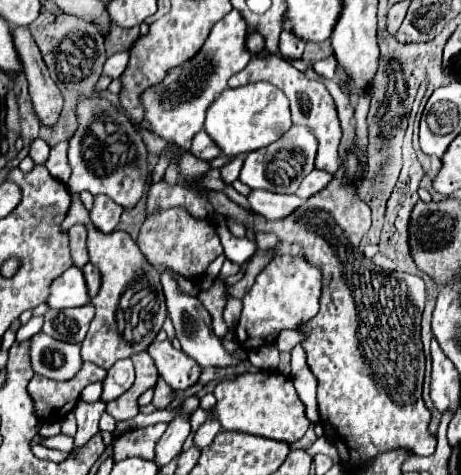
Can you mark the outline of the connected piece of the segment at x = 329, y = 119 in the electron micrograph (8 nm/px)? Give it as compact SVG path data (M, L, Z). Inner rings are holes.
M269 54L269 56L253 56L253 60L241 70L237 72L235 76L231 76L229 80L229 86L231 88L237 88L237 86L243 86L243 84L249 84L249 82L259 82L259 80L265 80L265 82L271 82L273 86L277 86L291 102L291 118L293 118L293 124L299 124L299 126L309 126L311 132L315 132L317 136L317 160L315 160L315 166L319 170L327 170L331 174L335 174L337 166L339 166L339 154L337 154L337 148L339 148L339 142L342 138L342 129L339 126L339 116L337 116L337 108L335 108L335 102L331 98L331 94L327 92L327 88L323 86L323 82L317 82L317 80L307 80L303 72L299 72L295 66L291 66L287 60L283 60L281 56L277 54Z

